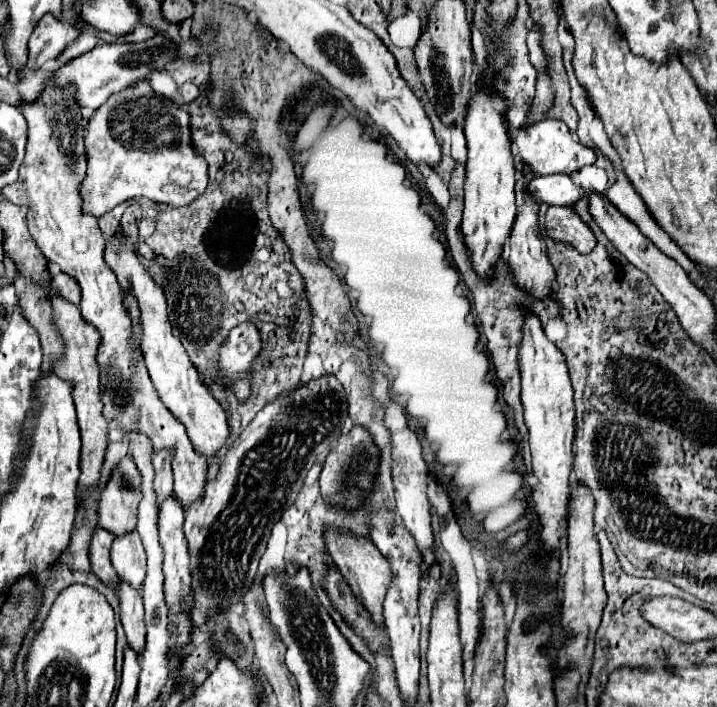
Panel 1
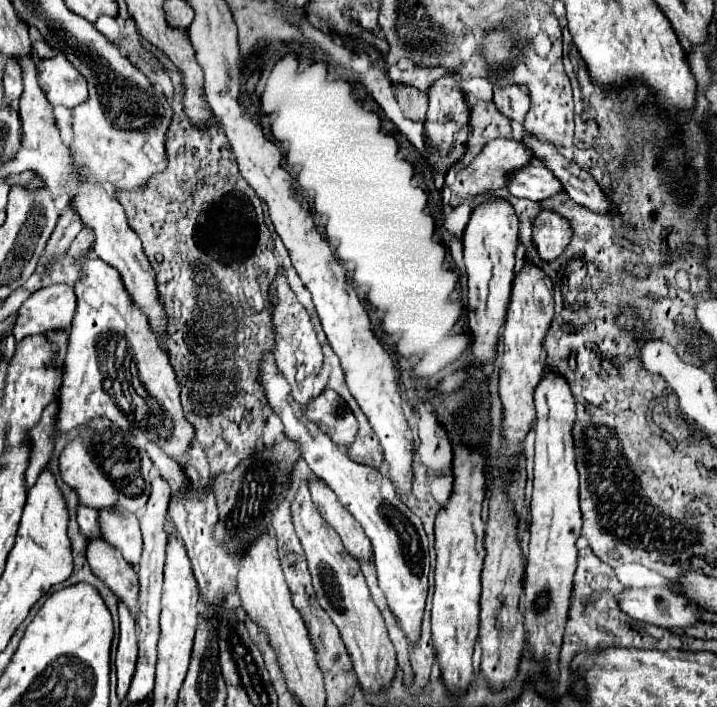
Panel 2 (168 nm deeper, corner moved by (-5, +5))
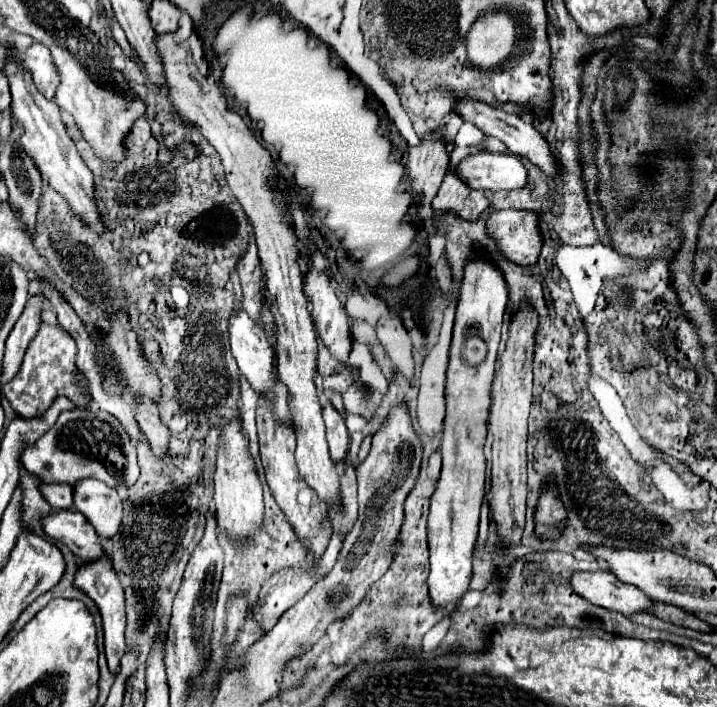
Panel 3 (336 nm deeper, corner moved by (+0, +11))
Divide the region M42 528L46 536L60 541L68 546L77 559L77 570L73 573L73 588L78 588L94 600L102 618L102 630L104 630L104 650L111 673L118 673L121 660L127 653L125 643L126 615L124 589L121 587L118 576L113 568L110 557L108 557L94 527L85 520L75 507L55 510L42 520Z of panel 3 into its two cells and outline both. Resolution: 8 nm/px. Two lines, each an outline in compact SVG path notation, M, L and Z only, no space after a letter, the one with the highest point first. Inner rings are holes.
M75 507L53 509L43 518L42 528L46 536L66 544L77 561L93 561L105 554L96 530Z
M101 554L93 561L77 561L77 570L73 573L73 588L78 588L94 600L102 618L102 630L104 630L104 650L111 673L118 673L121 660L127 653L125 643L126 615L124 589L121 587L118 576L113 568L110 557Z

